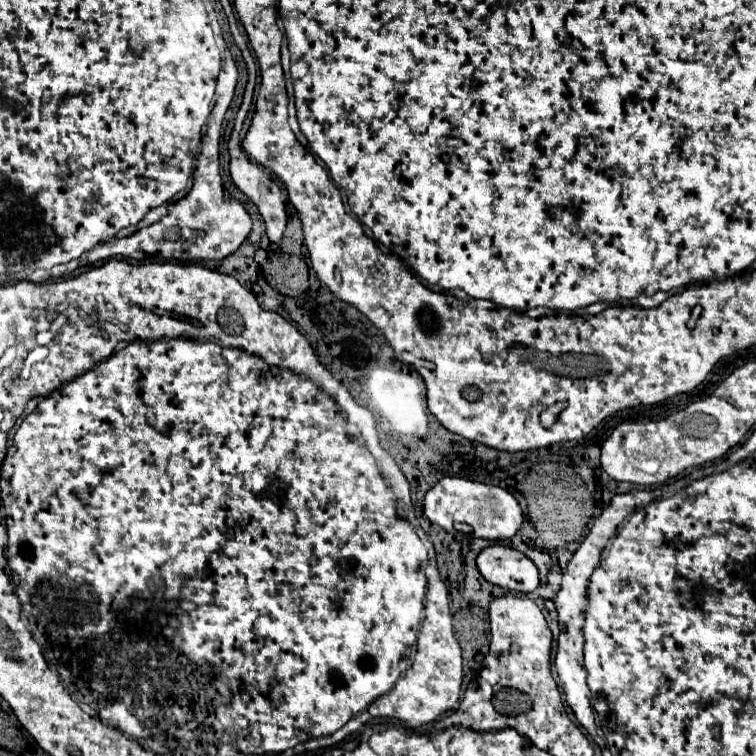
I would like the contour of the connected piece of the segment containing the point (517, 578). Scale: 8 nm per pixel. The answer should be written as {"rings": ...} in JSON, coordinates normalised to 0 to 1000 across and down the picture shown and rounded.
{"rings":[[[653,721],[640,726],[632,739],[632,753],[643,769],[680,784],[704,784],[714,776],[709,747],[683,726]]]}

